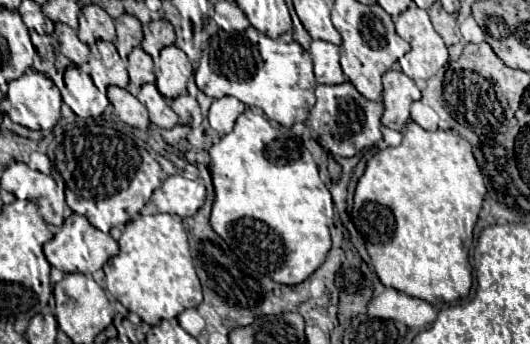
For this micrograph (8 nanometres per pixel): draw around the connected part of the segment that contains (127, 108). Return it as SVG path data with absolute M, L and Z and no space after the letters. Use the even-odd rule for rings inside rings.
M109 87L107 97L115 109L115 115L137 129L147 129L149 127L149 113L143 103L139 103L137 97L133 97L127 89L121 87Z

